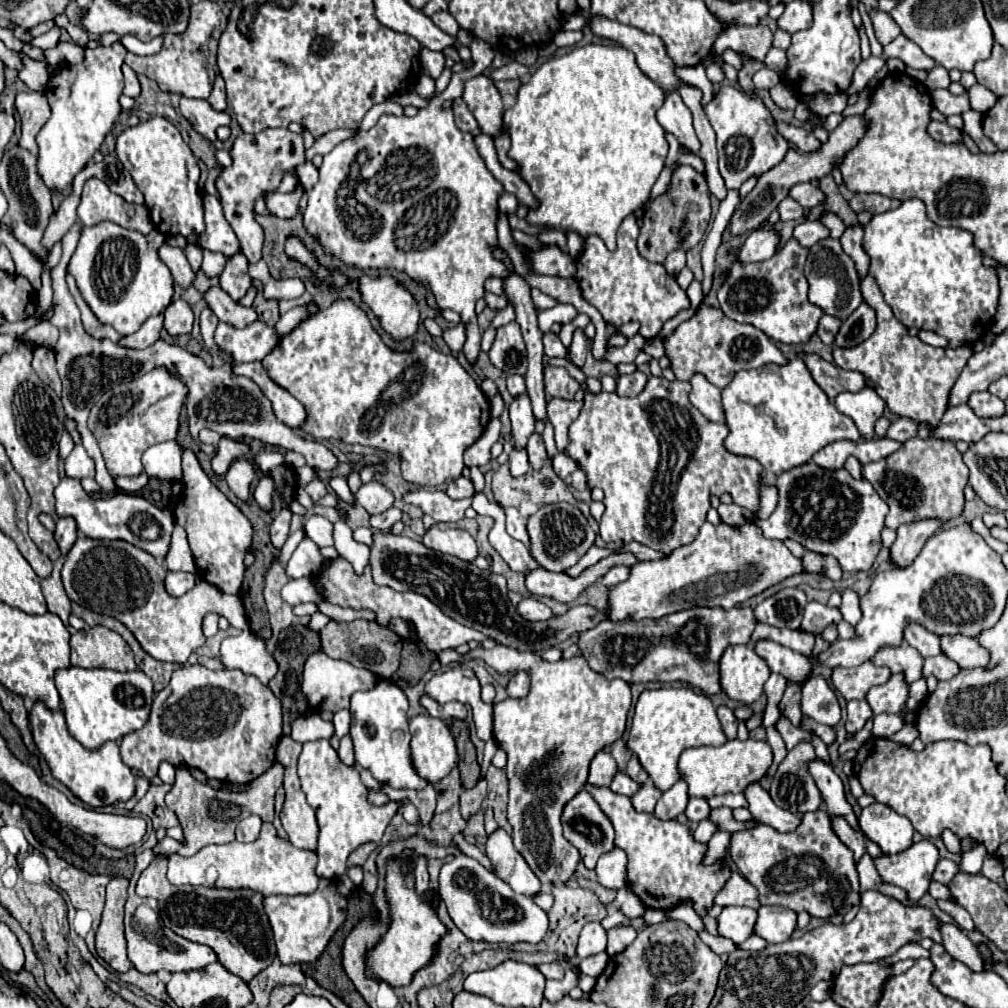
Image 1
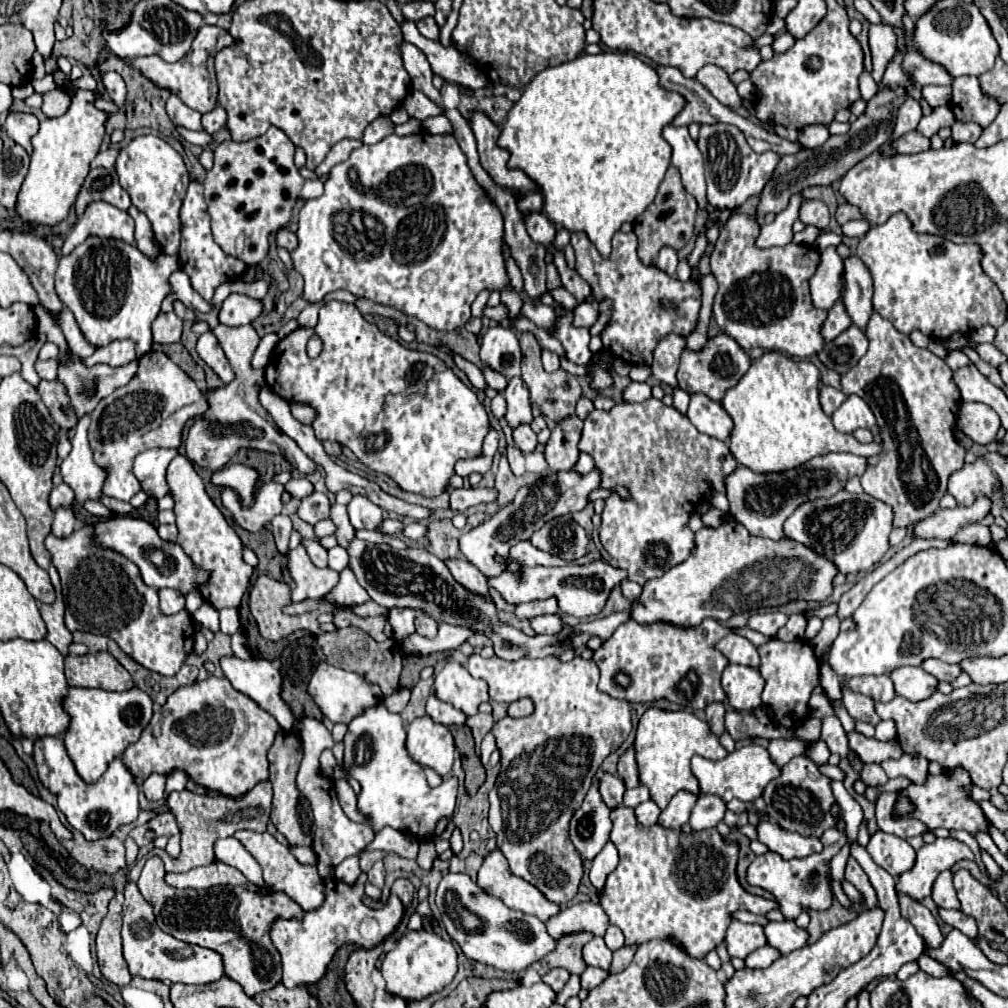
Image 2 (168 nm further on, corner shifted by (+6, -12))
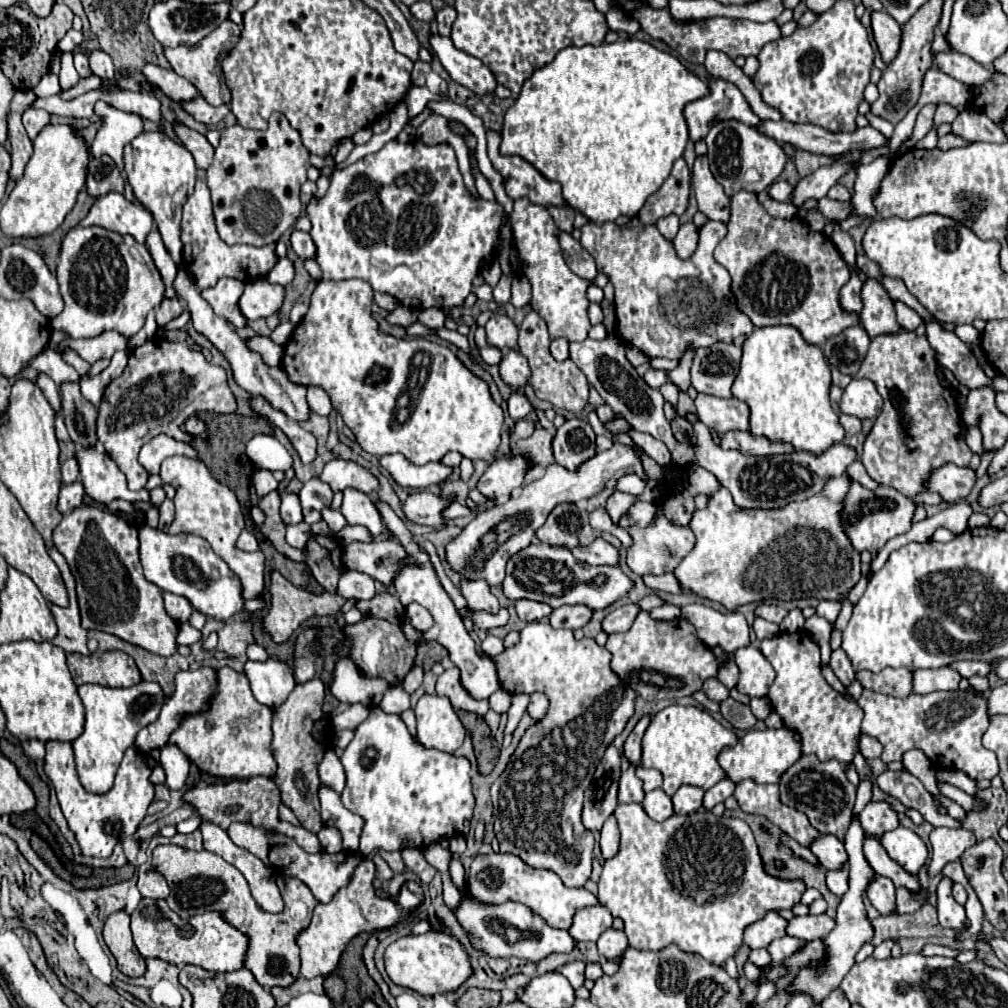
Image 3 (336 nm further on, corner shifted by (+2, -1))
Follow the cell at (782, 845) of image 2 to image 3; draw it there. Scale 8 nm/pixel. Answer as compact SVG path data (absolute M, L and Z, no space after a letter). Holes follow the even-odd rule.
M819 834L809 844L809 850L817 856L821 866L827 868L827 870L835 870L835 868L839 868L847 860L843 842L837 836L833 836L833 834Z

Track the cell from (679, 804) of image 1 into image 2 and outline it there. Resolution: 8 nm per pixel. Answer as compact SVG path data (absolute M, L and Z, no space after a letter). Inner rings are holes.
M679 791L669 801L669 805L661 811L659 823L667 829L681 829L689 821L689 815L691 815L691 809L695 807L695 801L697 801L697 797L693 793Z

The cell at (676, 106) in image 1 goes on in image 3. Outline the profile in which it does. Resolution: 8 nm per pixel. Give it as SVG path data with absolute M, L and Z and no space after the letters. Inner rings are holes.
M697 156L693 164L693 190L699 204L699 212L703 212L709 220L727 222L729 218L729 198L721 190L721 184L713 178L709 170L707 156Z

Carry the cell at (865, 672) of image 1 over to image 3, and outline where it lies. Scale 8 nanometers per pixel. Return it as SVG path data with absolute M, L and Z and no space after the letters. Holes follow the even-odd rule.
M885 668L877 674L869 670L861 670L857 672L857 680L861 682L863 688L873 692L881 692L897 698L905 698L911 694L911 670L905 668Z

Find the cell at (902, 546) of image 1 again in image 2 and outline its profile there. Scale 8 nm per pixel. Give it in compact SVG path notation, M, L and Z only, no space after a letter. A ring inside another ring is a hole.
M979 497L973 505L969 507L961 507L957 505L955 509L939 509L935 515L923 519L921 523L917 523L915 527L915 537L921 539L947 539L951 541L953 535L971 523L977 523L981 519L985 519L991 511L991 501L989 497Z

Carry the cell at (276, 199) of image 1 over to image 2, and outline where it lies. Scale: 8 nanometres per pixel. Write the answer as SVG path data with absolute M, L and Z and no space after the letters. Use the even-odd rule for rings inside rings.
M281 229L281 231L277 231L277 245L283 247L283 249L287 249L291 253L297 247L297 237L291 231Z

